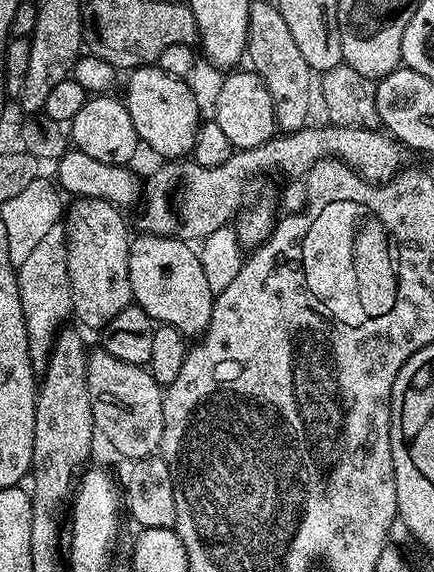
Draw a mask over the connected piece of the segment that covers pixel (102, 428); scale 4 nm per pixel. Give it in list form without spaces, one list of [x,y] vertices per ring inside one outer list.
[[[92,350],[87,356],[87,384],[93,409],[95,430],[127,461],[144,459],[156,454],[163,442],[164,388],[151,376],[146,366],[117,361],[105,350]]]

